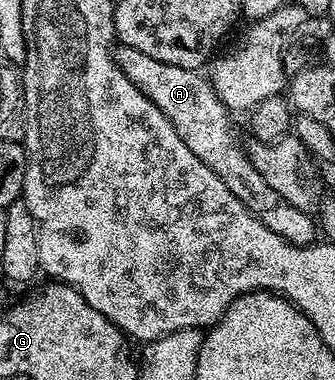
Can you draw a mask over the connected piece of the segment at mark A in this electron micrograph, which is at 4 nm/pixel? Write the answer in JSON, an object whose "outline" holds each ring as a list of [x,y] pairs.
{"outline":[[[118,45],[113,52],[128,81],[132,81],[132,85],[136,85],[136,89],[140,89],[140,93],[144,93],[144,97],[148,97],[148,101],[152,101],[152,105],[156,105],[156,109],[160,109],[168,121],[172,121],[172,129],[180,133],[180,141],[184,141],[184,145],[188,145],[188,149],[192,149],[192,153],[196,153],[196,157],[200,157],[200,161],[204,161],[204,165],[208,165],[208,169],[212,169],[216,177],[228,185],[232,197],[236,197],[236,201],[240,201],[248,213],[268,225],[272,233],[280,233],[284,241],[301,247],[315,242],[316,223],[310,220],[313,219],[311,212],[296,209],[293,203],[284,201],[284,197],[280,197],[280,193],[276,193],[276,189],[272,189],[272,185],[268,185],[268,181],[256,173],[256,167],[246,155],[243,140],[238,140],[234,132],[231,110],[217,96],[205,74],[180,69],[180,65],[164,65],[164,61],[147,57],[145,53],[140,53],[140,49]]]}

